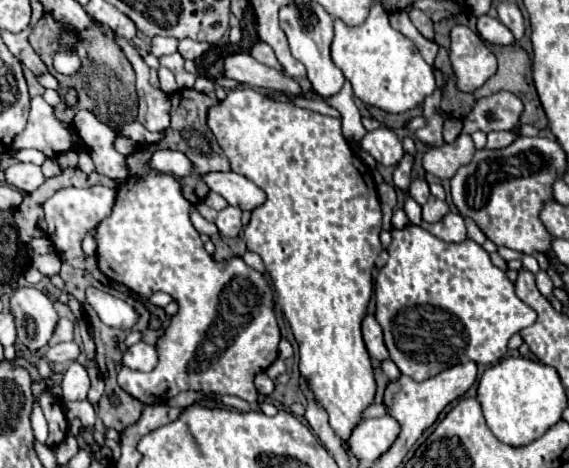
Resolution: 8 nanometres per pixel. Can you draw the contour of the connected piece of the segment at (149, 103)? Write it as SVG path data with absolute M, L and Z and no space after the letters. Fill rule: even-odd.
M116 37L124 55L130 59L136 71L136 91L138 91L138 121L148 131L164 131L170 125L170 95L156 89L148 81L150 67L142 61L138 51L122 37Z

